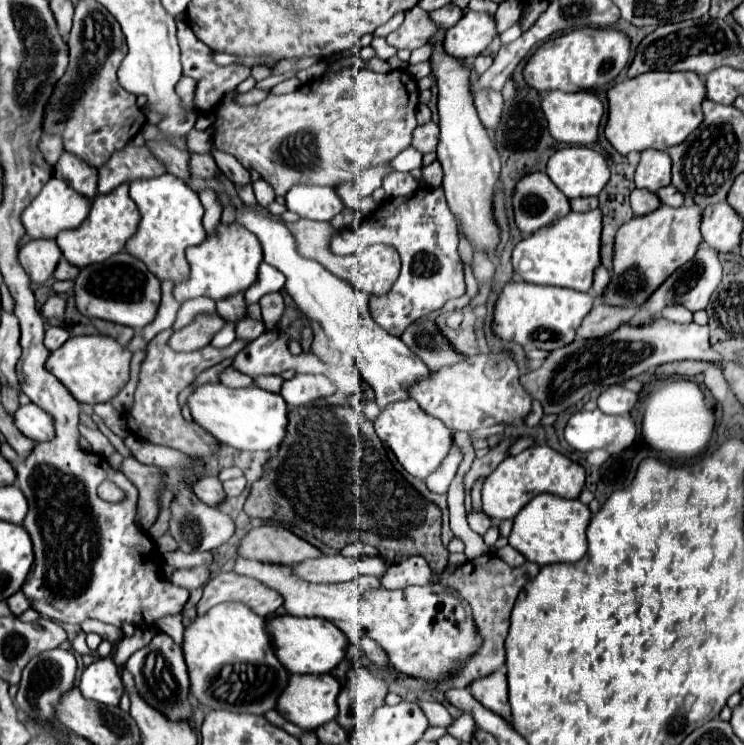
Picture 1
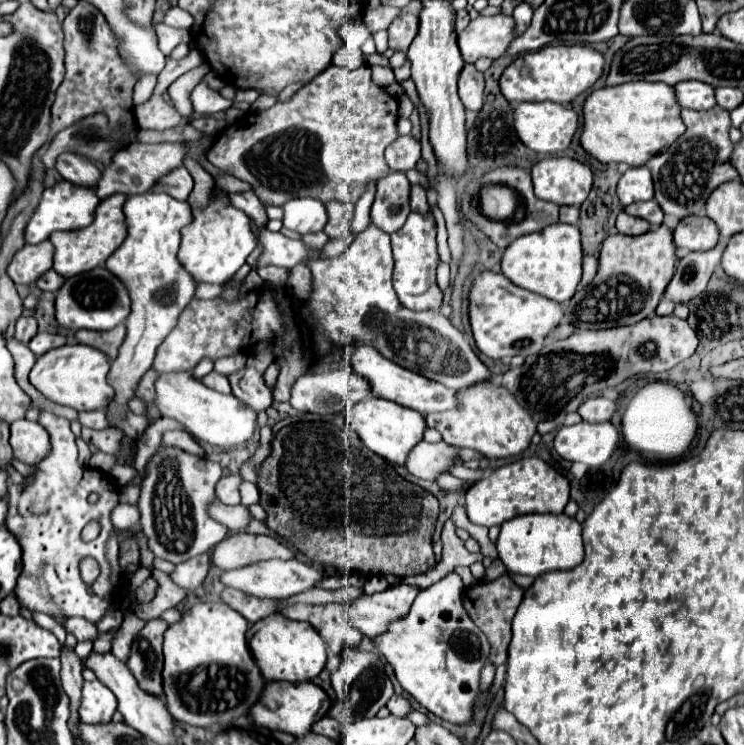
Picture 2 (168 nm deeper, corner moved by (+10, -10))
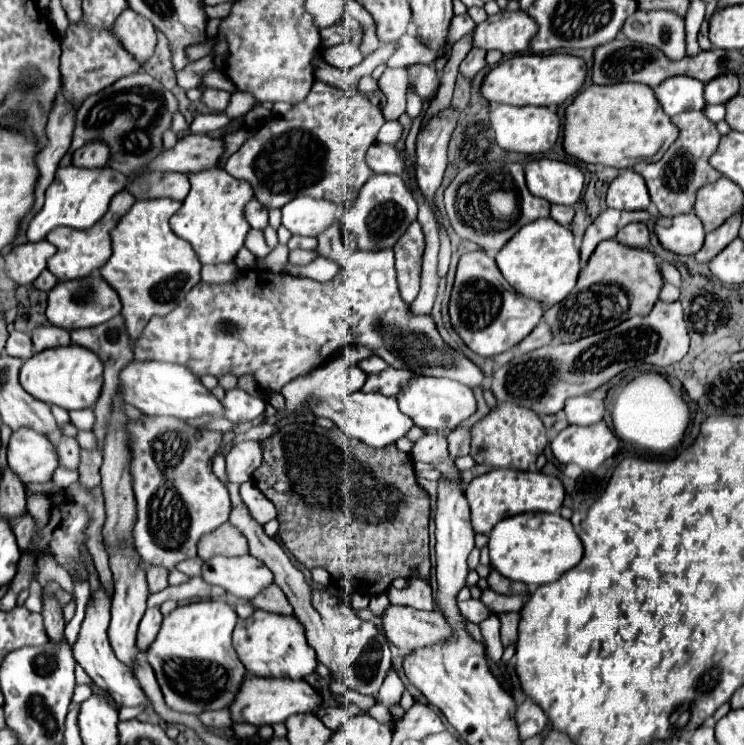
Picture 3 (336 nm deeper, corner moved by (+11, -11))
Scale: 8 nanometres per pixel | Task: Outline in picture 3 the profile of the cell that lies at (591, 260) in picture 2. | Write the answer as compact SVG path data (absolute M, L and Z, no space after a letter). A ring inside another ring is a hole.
M606 209L586 231L584 241L582 241L582 249L580 249L580 259L582 265L588 263L588 257L592 255L592 251L596 249L596 245L600 241L606 239L614 239L616 231L620 227L624 227L626 223L634 223L634 221L648 221L652 215L648 211L616 211L616 209Z

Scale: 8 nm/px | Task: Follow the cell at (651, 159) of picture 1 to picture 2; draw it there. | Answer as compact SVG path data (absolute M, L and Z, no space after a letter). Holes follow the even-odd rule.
M647 166L629 168L619 184L617 184L617 196L623 206L639 202L639 200L651 200L653 198L653 180Z

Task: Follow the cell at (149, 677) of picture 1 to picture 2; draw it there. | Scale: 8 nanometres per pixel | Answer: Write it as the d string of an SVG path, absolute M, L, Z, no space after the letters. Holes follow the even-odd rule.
M153 618L145 622L141 632L133 638L131 658L127 660L129 670L137 678L139 686L149 694L161 694L161 670L163 670L163 632L167 622L163 618Z

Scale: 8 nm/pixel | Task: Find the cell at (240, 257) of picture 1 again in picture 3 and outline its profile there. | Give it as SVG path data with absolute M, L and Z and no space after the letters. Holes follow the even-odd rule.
M206 169L200 173L190 173L188 177L192 189L182 201L182 207L170 219L172 231L192 245L202 265L234 261L250 231L250 225L244 219L244 203L252 199L250 183L238 181L222 169Z

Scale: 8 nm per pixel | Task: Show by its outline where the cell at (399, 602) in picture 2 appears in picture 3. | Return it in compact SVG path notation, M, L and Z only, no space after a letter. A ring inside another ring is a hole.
M388 605L386 611L382 613L382 623L380 623L382 633L386 639L396 645L402 651L414 651L414 647L424 647L428 643L438 643L440 639L448 639L452 631L448 631L448 623L444 623L444 617L436 611L418 611L406 605Z

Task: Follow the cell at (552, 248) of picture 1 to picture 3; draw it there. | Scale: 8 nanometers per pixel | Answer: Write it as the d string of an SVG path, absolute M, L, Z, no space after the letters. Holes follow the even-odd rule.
M538 219L536 223L524 225L508 245L504 245L496 263L504 279L522 295L540 301L546 309L560 303L576 285L580 271L580 255L574 247L572 231L556 223L554 219Z

